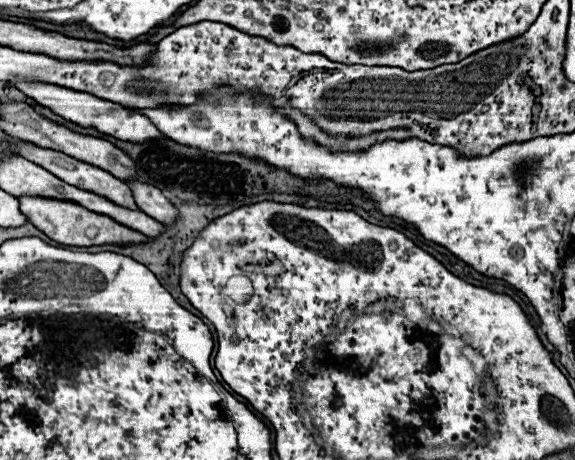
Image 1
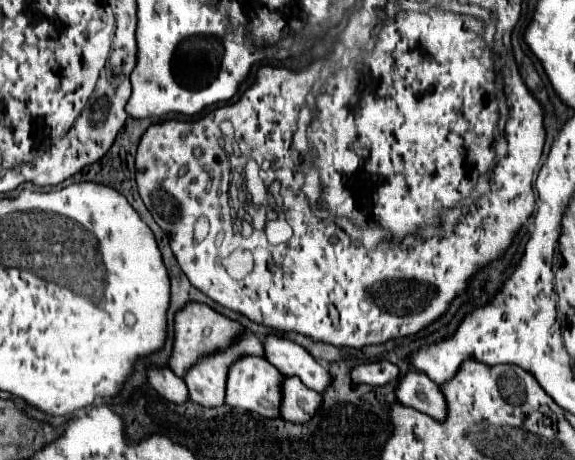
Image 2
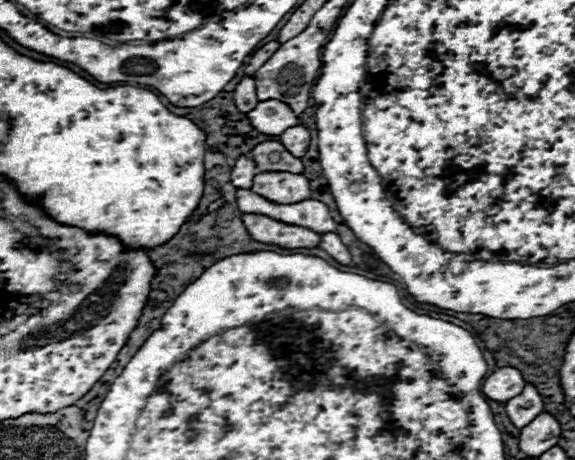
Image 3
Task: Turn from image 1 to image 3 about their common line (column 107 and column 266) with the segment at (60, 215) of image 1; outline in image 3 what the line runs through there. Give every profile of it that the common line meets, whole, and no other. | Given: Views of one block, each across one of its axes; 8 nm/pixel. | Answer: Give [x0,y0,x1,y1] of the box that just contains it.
[242,214,320,248]

